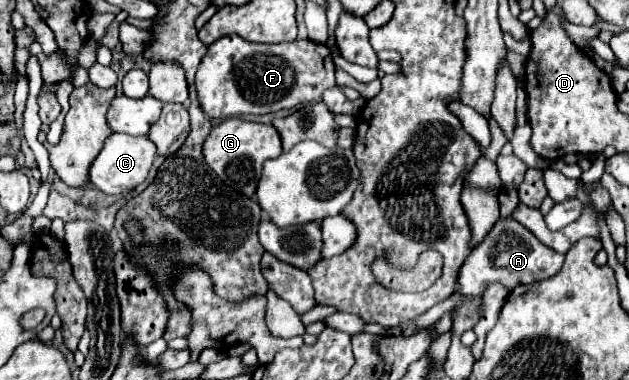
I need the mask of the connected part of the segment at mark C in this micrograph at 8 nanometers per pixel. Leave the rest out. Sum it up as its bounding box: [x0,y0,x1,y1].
[89,133,157,195]

